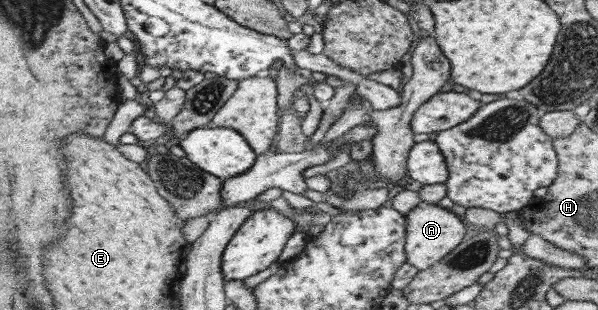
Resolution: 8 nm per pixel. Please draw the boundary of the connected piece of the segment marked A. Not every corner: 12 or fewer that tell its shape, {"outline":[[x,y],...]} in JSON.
{"outline":[[437,204],[407,213],[407,262],[438,265],[470,226]]}

